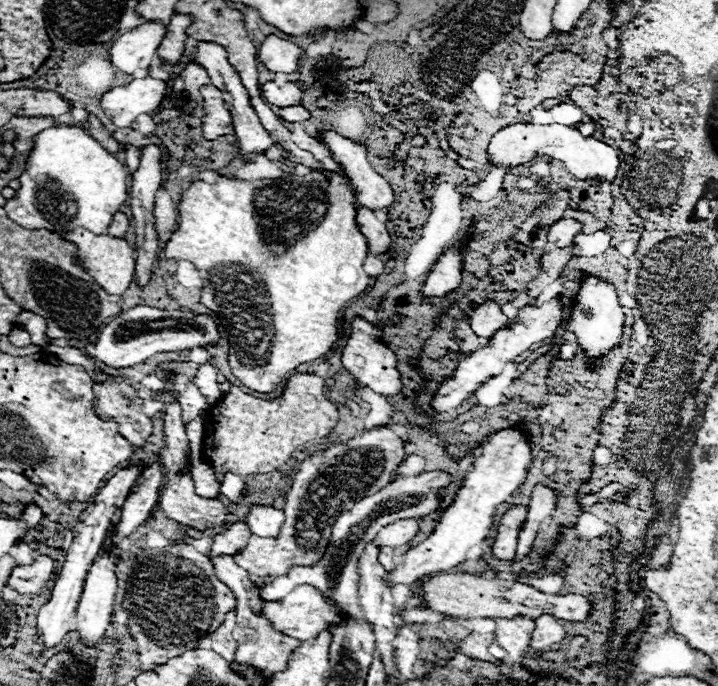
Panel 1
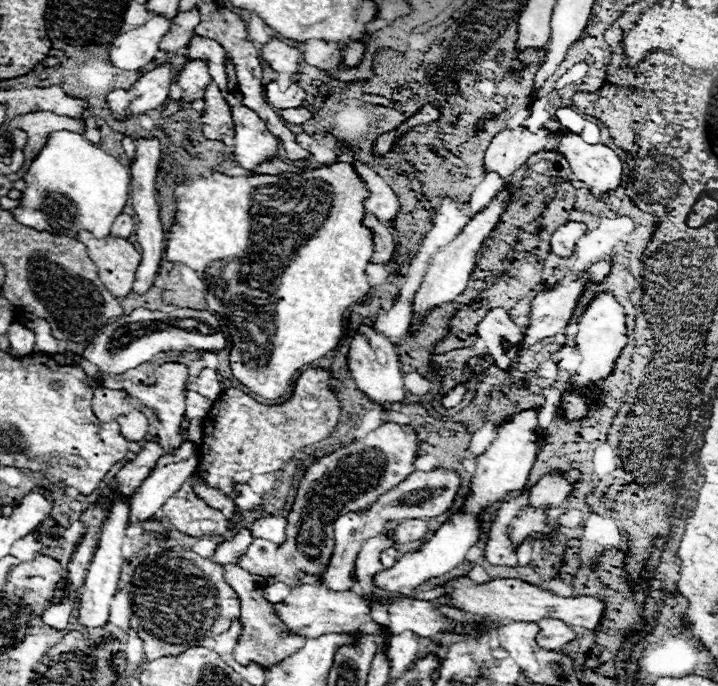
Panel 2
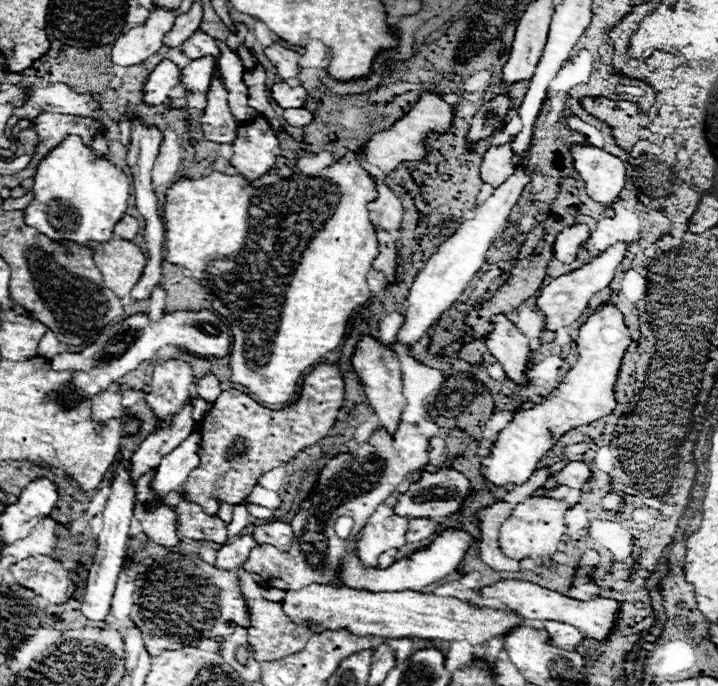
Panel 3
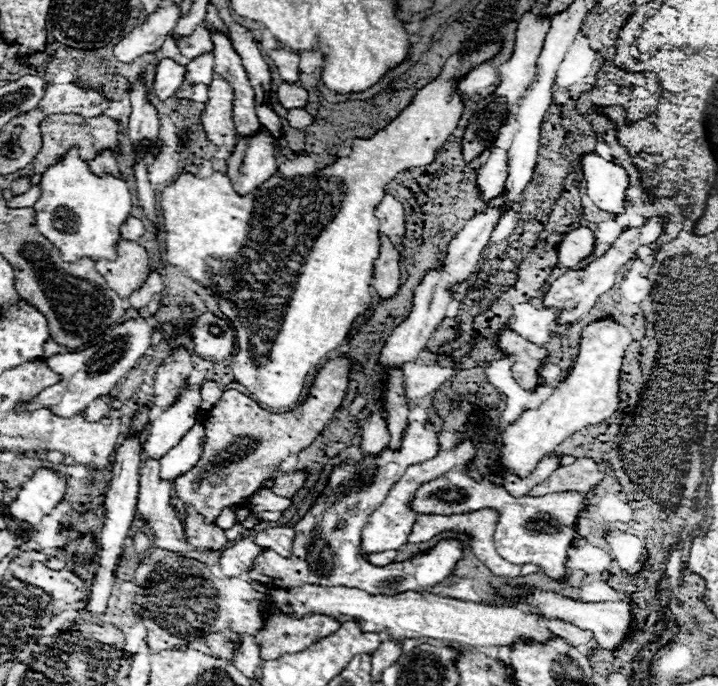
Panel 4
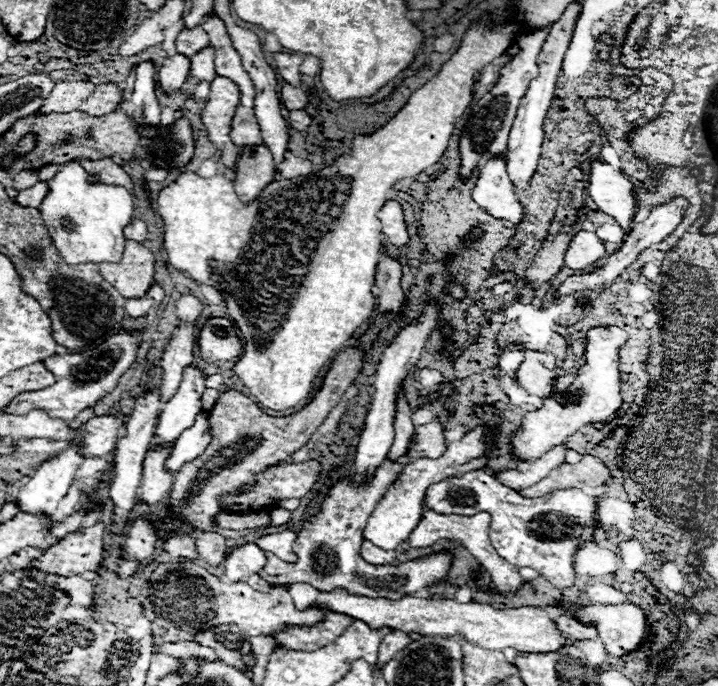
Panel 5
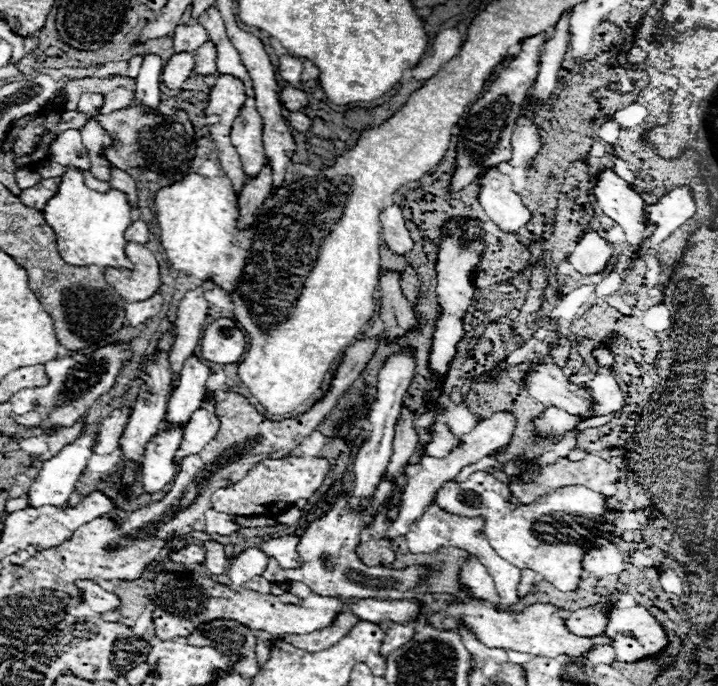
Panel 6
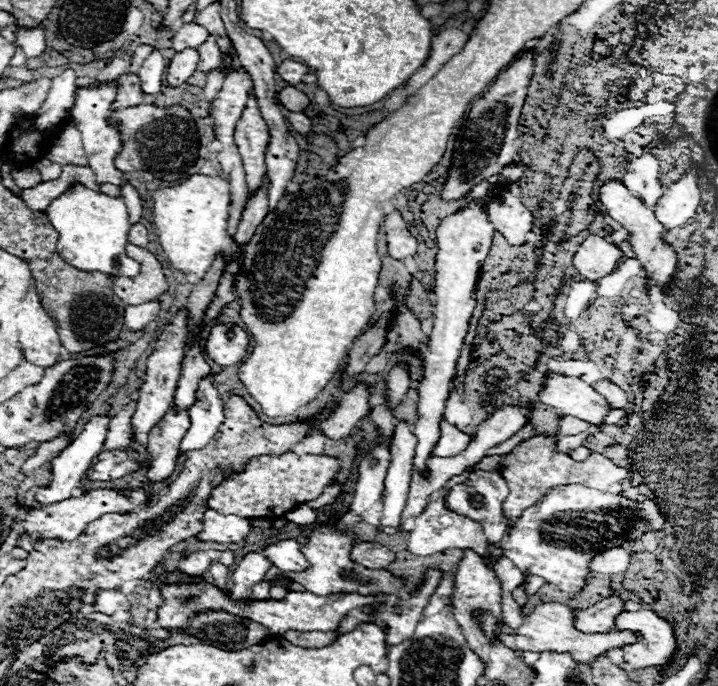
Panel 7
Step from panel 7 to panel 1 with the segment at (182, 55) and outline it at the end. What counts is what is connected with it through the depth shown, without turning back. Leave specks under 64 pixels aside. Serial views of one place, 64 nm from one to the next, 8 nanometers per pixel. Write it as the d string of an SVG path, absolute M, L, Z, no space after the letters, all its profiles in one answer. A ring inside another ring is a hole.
M134 78L126 86L112 88L102 96L102 110L118 128L128 128L140 114L148 114L158 108L166 94L166 82L146 78Z

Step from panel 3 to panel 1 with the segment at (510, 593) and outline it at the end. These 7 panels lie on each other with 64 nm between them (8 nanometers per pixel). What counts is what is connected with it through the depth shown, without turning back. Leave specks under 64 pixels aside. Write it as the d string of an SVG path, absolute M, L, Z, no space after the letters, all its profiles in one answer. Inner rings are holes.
M450 572L434 576L422 582L422 606L452 618L512 618L512 616L526 616L538 618L540 614L550 614L562 620L582 622L590 614L590 602L584 596L576 594L544 594L534 590L528 584L518 580L502 580L502 578L482 578L478 574L468 572Z

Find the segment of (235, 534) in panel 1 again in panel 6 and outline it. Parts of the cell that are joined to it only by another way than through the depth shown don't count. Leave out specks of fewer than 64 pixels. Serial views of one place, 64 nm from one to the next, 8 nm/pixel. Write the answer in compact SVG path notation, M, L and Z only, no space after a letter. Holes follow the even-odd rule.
M246 548L236 558L232 558L228 568L228 578L230 582L244 586L250 578L262 576L266 566L268 566L268 556L260 548Z

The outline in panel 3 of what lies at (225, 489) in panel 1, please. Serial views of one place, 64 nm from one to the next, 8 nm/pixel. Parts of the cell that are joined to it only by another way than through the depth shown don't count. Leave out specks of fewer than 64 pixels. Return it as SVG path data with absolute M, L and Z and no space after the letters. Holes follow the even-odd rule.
M244 500L244 506L246 506L248 514L254 516L254 518L262 518L262 520L270 520L270 518L272 518L272 510L268 510L268 508L264 508L264 506L252 504L252 502L248 502L248 500Z

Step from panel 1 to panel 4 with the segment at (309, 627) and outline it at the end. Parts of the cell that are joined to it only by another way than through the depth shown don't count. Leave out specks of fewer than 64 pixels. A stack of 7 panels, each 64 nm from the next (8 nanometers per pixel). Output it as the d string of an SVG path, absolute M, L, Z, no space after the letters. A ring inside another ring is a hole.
M300 586L288 590L288 604L298 618L308 614L332 616L338 622L356 622L364 632L386 632L392 640L404 638L436 638L444 642L460 642L470 646L512 646L516 640L546 642L552 632L542 626L542 616L522 612L510 606L486 606L474 602L460 602L454 598L442 598L436 594L422 596L420 592L404 592L396 596L368 594L356 588L344 586Z

